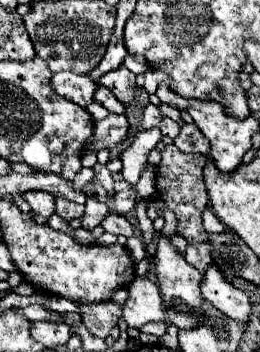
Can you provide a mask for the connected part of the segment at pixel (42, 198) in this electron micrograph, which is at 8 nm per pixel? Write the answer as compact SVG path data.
M31 190L31 192L25 192L23 198L29 202L31 206L31 212L33 214L39 214L39 216L45 216L49 218L53 214L53 204L55 204L55 198L49 196L47 192L37 192L37 190Z

